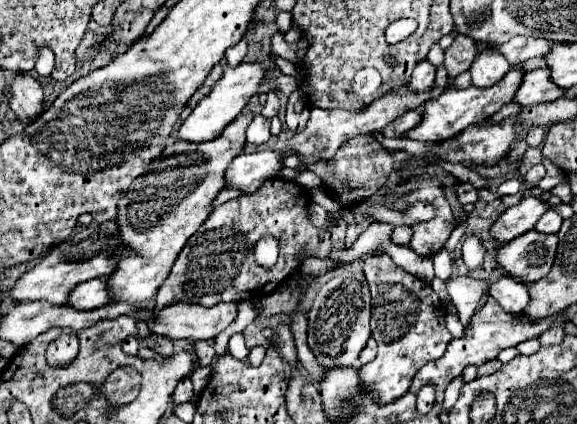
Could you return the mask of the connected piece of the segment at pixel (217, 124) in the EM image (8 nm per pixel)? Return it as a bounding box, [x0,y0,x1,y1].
[177,63,265,143]

